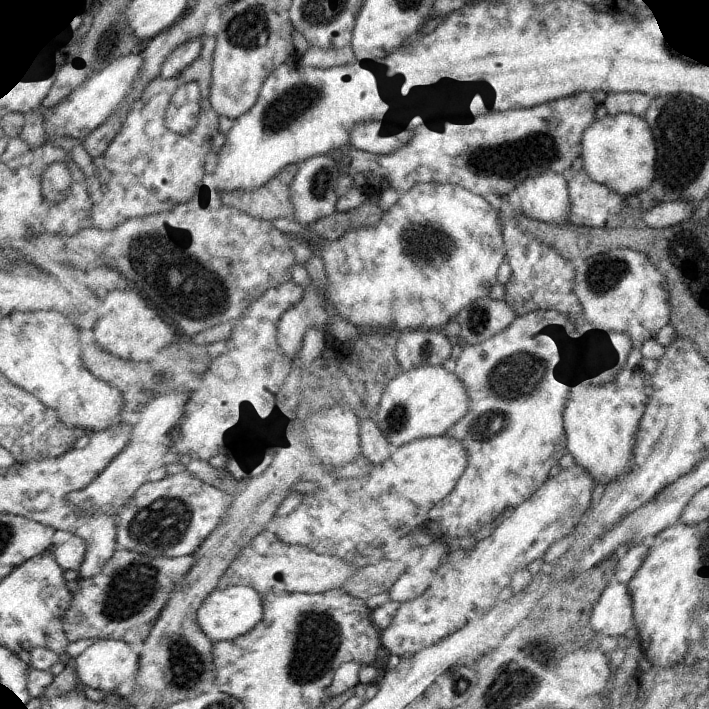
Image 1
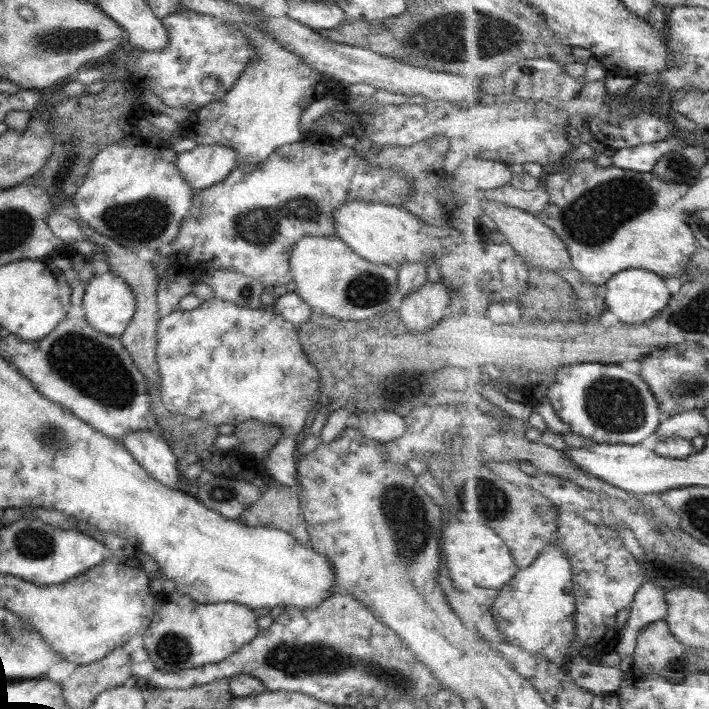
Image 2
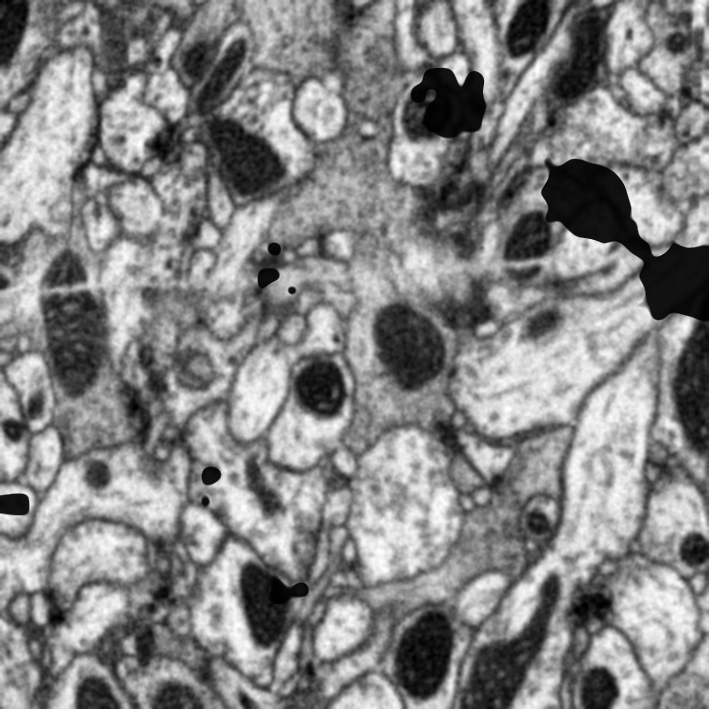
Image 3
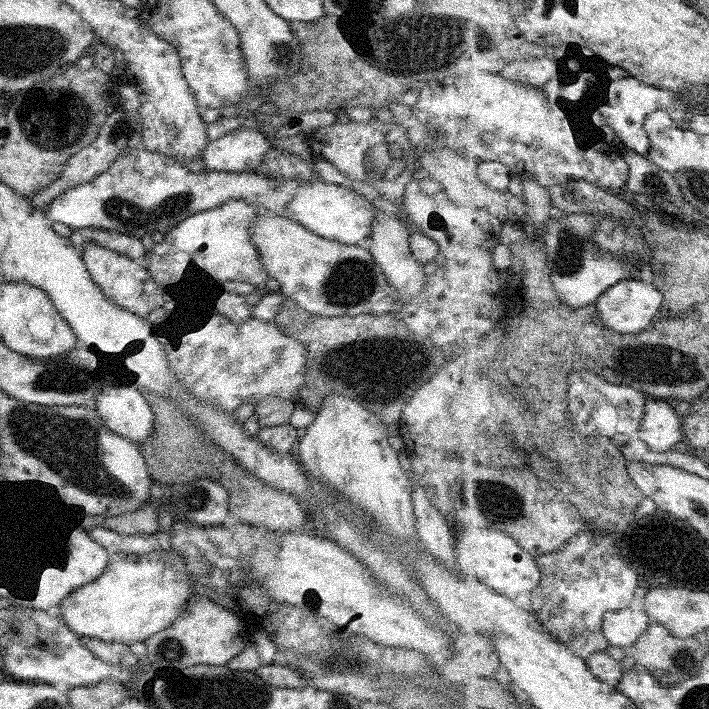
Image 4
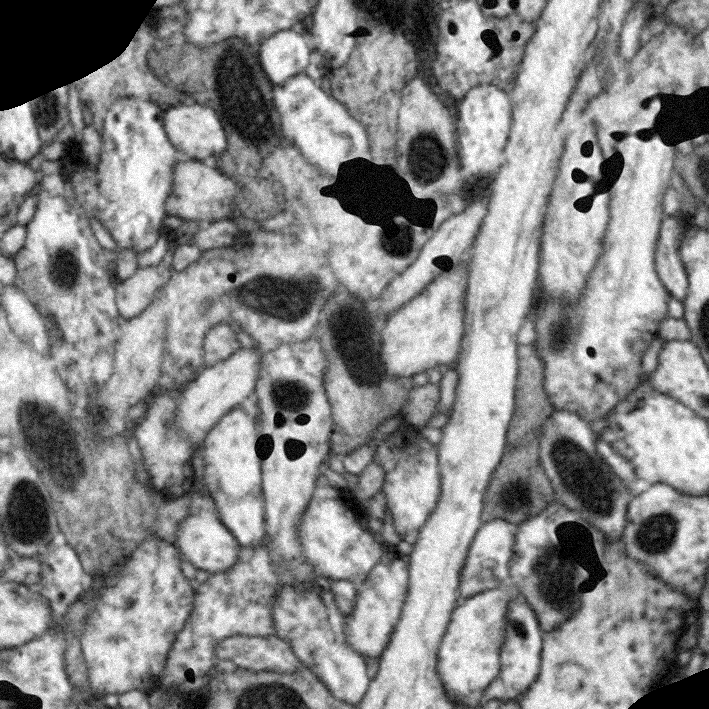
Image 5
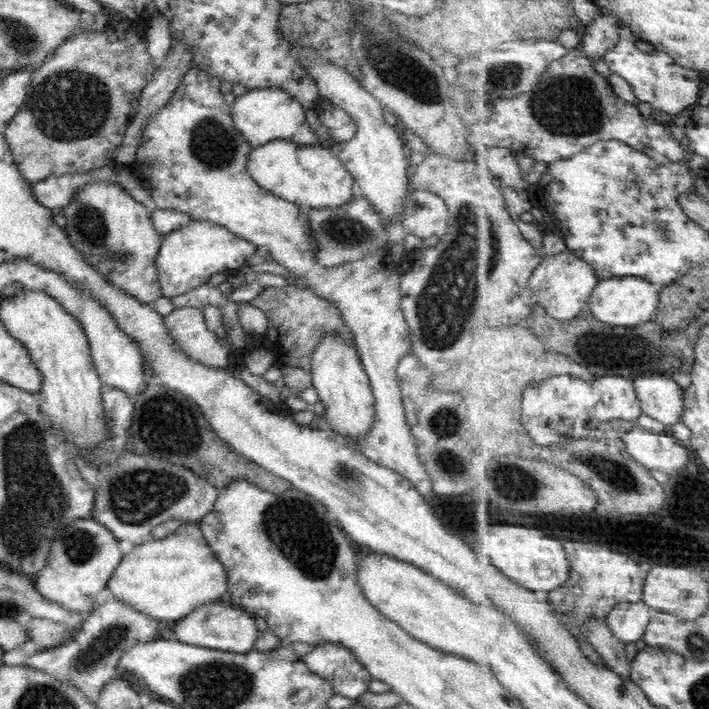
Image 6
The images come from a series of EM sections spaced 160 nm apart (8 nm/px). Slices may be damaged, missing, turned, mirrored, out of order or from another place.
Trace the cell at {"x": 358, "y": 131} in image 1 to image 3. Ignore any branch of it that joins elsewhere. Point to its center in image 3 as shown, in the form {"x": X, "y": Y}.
{"x": 480, "y": 598}

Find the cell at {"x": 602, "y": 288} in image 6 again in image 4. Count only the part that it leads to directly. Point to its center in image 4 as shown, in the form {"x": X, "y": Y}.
{"x": 631, "y": 307}

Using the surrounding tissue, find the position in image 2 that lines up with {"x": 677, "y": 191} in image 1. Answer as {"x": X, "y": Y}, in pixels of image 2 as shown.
{"x": 16, "y": 222}

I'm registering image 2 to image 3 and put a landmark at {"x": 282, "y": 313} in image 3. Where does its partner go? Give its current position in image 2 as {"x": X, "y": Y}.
{"x": 435, "y": 252}

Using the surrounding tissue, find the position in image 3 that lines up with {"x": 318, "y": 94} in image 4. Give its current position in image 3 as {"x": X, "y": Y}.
{"x": 132, "y": 439}

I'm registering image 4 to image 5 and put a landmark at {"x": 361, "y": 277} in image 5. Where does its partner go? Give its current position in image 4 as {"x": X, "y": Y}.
{"x": 416, "y": 392}

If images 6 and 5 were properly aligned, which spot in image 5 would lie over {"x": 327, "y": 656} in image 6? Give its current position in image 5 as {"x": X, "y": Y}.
{"x": 662, "y": 264}

